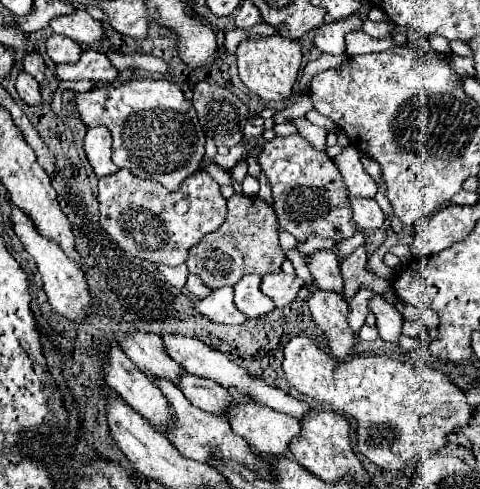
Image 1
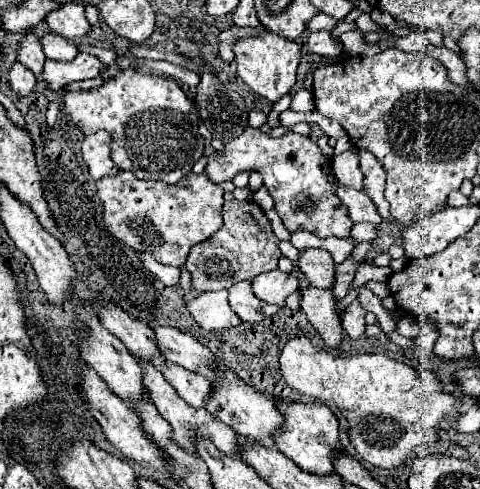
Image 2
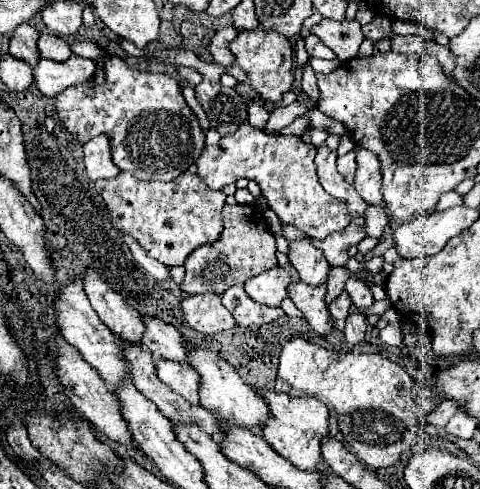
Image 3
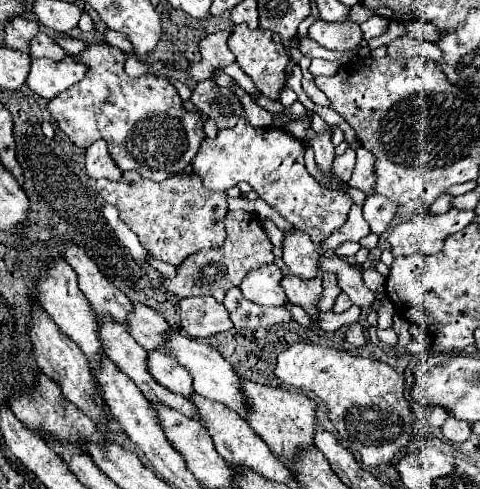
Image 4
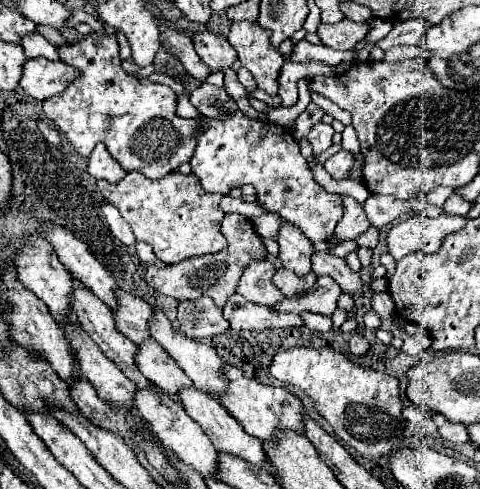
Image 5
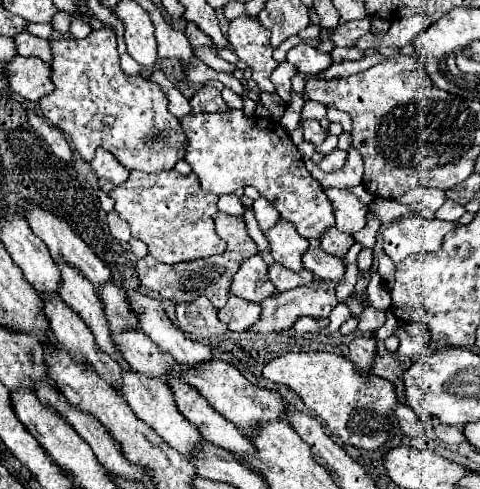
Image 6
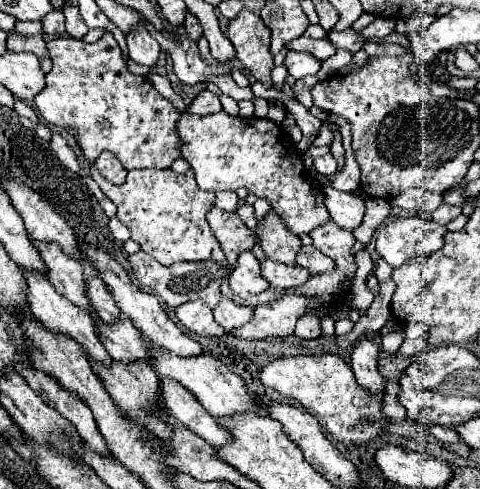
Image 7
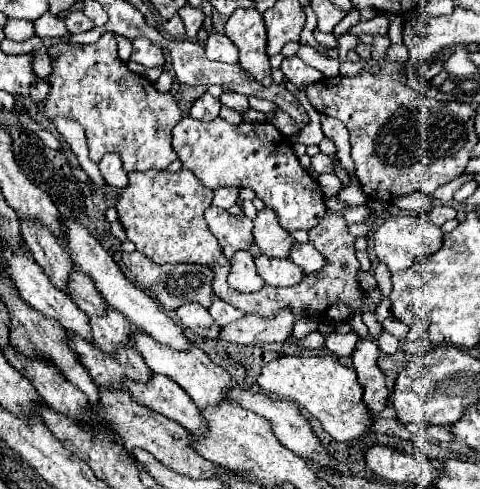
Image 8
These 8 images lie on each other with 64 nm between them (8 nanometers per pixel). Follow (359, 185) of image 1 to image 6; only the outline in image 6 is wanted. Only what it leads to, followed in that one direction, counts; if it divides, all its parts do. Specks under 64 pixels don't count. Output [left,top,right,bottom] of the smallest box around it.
[318,148,346,172]

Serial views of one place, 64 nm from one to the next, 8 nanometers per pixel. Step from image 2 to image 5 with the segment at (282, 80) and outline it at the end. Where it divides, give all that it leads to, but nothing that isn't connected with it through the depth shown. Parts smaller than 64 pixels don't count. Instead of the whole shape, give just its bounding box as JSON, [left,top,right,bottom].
[228,20,284,96]

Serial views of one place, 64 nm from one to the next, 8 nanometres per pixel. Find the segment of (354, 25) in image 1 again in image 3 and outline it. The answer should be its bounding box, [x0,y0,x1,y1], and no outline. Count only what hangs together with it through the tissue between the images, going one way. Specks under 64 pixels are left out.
[304,34,336,60]

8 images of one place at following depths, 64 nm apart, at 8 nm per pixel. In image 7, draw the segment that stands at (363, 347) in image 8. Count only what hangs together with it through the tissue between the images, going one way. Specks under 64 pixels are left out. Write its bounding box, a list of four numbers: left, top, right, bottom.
[350,338,386,394]

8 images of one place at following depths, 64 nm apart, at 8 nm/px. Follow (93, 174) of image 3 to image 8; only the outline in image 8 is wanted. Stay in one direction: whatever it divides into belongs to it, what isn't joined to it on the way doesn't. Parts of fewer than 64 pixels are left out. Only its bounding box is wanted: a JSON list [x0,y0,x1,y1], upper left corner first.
[98,154,128,188]

